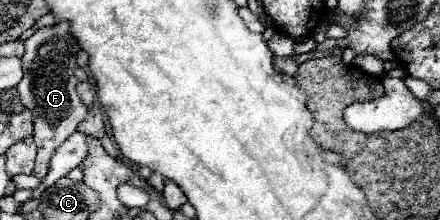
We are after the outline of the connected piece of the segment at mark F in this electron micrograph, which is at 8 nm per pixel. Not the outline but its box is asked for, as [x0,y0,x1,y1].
[16,22,88,178]

